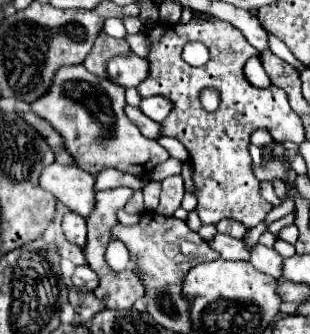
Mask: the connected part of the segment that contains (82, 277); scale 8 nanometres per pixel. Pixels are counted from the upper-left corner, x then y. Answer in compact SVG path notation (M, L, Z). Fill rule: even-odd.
M82 265L82 267L76 267L76 269L74 269L72 283L74 283L76 287L86 287L86 289L94 291L94 289L98 287L98 275L96 275L88 265Z

